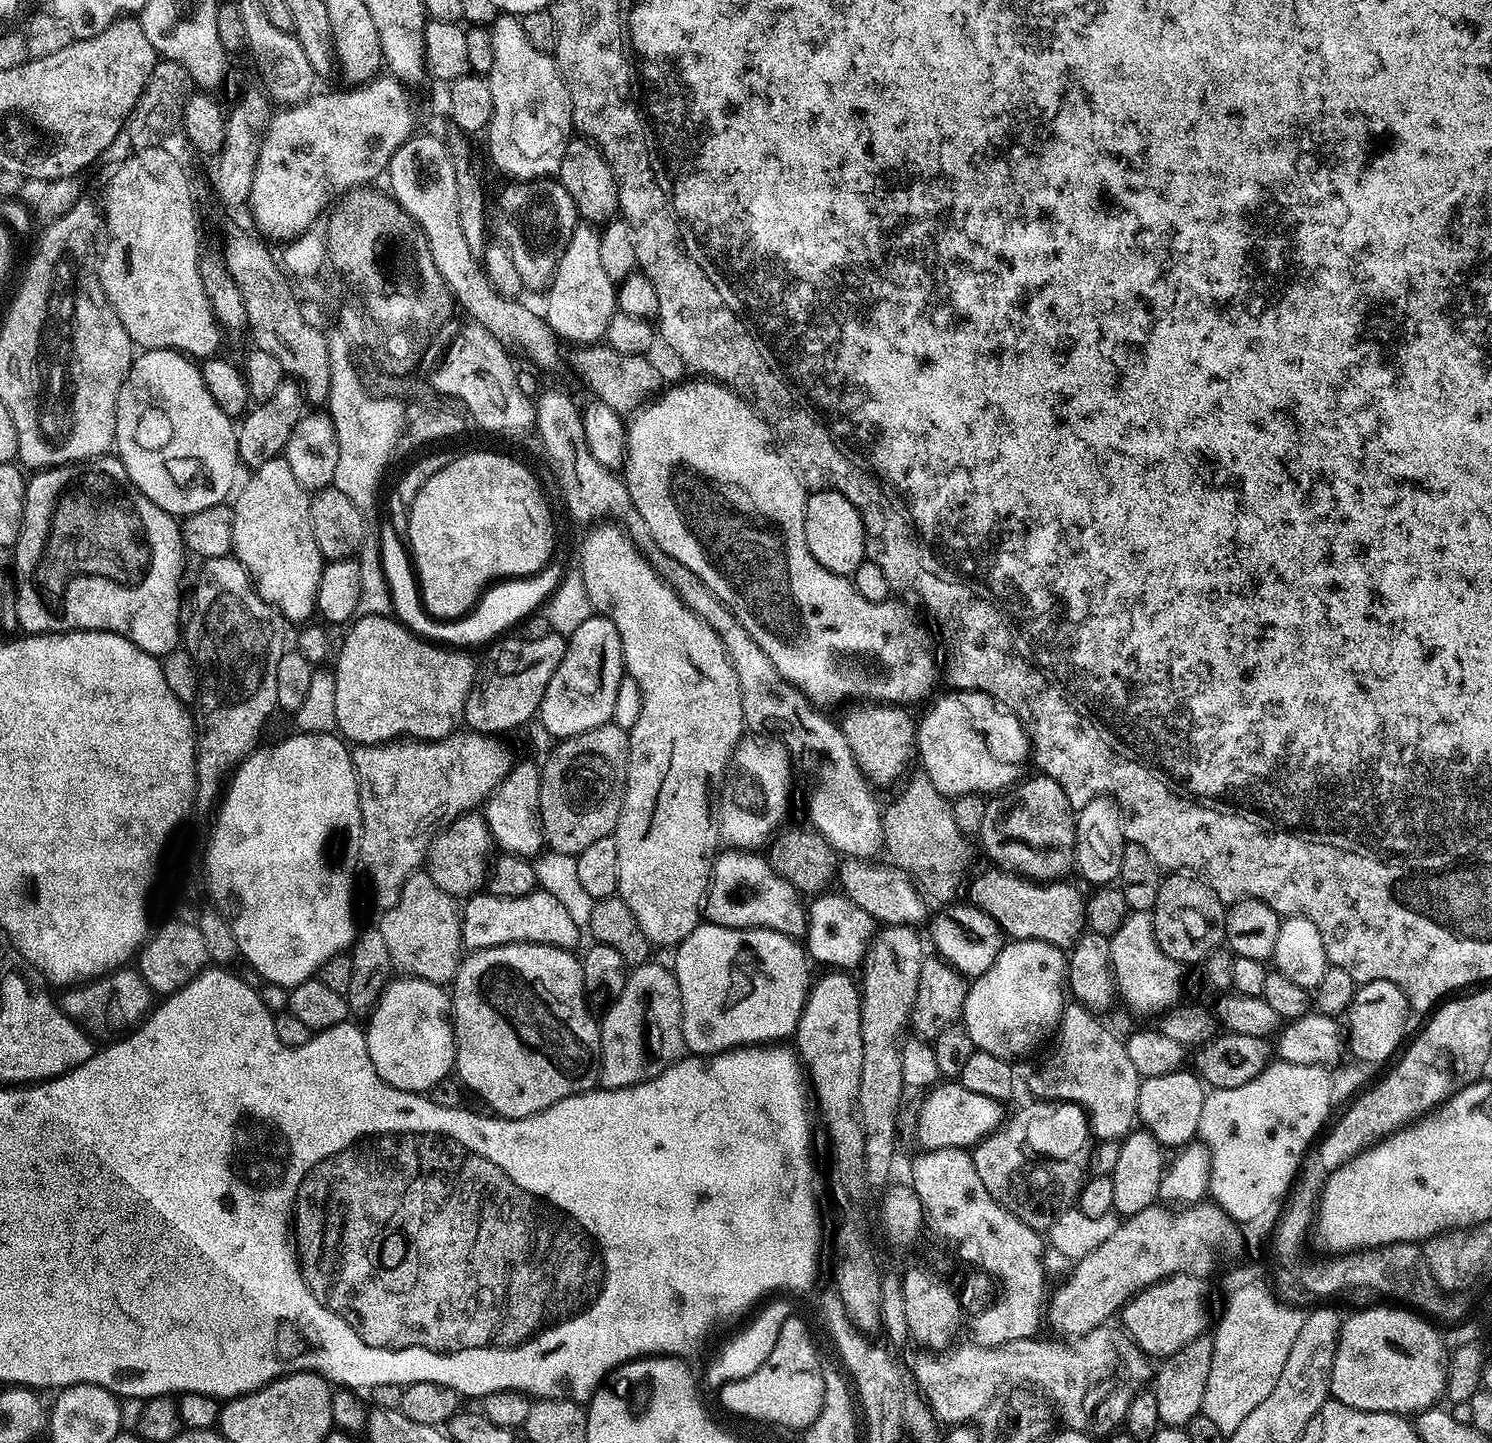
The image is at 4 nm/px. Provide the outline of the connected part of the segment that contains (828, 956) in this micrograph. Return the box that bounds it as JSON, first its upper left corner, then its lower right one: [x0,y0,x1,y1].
[806,894,874,970]

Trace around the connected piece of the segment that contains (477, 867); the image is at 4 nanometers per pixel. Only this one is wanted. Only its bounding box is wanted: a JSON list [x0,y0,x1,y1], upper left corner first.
[426,810,493,898]

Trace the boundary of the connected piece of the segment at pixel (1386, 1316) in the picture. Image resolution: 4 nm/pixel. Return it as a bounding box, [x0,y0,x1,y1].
[1328,1307,1449,1414]

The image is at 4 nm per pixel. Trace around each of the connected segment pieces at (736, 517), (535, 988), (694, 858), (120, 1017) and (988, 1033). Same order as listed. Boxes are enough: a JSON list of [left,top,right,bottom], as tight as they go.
[[622,378,938,706],[450,944,600,1120],[579,527,745,946],[58,966,154,1038],[962,940,1066,1058]]

